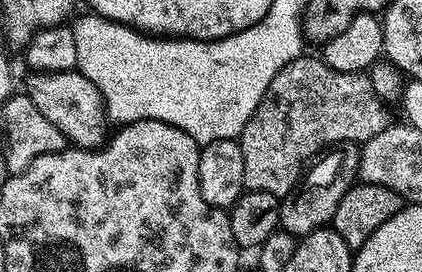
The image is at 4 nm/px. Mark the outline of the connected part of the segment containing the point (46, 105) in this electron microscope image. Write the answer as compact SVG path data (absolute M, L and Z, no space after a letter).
M29 70L26 75L24 94L31 104L35 104L35 108L39 108L39 112L43 112L43 116L47 116L47 120L51 120L51 124L55 124L55 128L59 128L59 132L63 132L66 143L82 150L95 150L106 141L107 119L103 113L101 94L80 70Z

